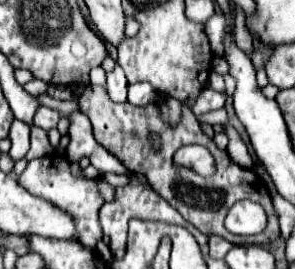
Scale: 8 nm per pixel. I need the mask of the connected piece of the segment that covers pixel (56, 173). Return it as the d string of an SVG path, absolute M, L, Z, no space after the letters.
M62 155L62 159L52 157L52 159L30 161L26 165L24 173L18 177L18 183L26 191L30 191L32 195L38 195L38 197L70 211L74 215L74 223L78 223L78 233L84 237L84 247L90 251L96 251L96 243L102 239L102 227L98 221L98 213L100 213L100 207L104 203L104 197L98 191L96 179L86 179L82 175L74 175L68 159L64 159L64 155Z

